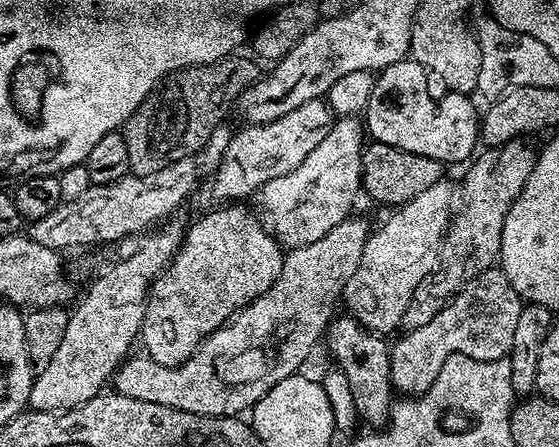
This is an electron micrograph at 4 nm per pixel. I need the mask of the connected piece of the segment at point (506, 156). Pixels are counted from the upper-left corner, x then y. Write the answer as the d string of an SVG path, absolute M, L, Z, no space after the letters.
M527 140L507 141L504 145L493 145L485 148L479 155L471 158L468 170L464 173L464 186L458 189L458 204L450 217L447 233L444 234L444 243L440 246L441 264L436 270L426 275L418 287L414 287L414 295L410 299L410 307L406 307L406 315L402 315L401 326L405 330L417 329L430 323L442 307L446 307L449 301L464 288L467 281L472 281L479 273L493 268L497 264L502 243L502 227L506 223L506 215L510 215L510 207L518 199L522 187L526 187L526 179L530 179L530 171L534 171L538 153L528 146Z

